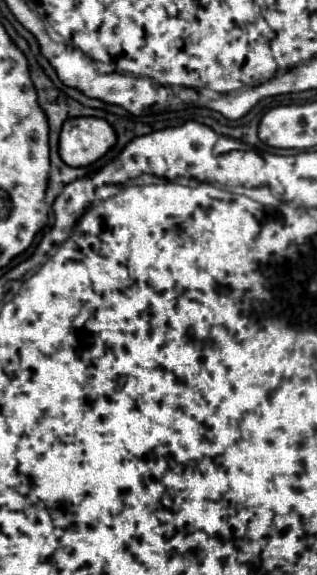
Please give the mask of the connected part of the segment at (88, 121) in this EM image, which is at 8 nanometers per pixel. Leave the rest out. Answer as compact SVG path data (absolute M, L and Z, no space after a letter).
M74 117L60 133L60 157L70 167L88 167L116 143L116 131L106 119Z

